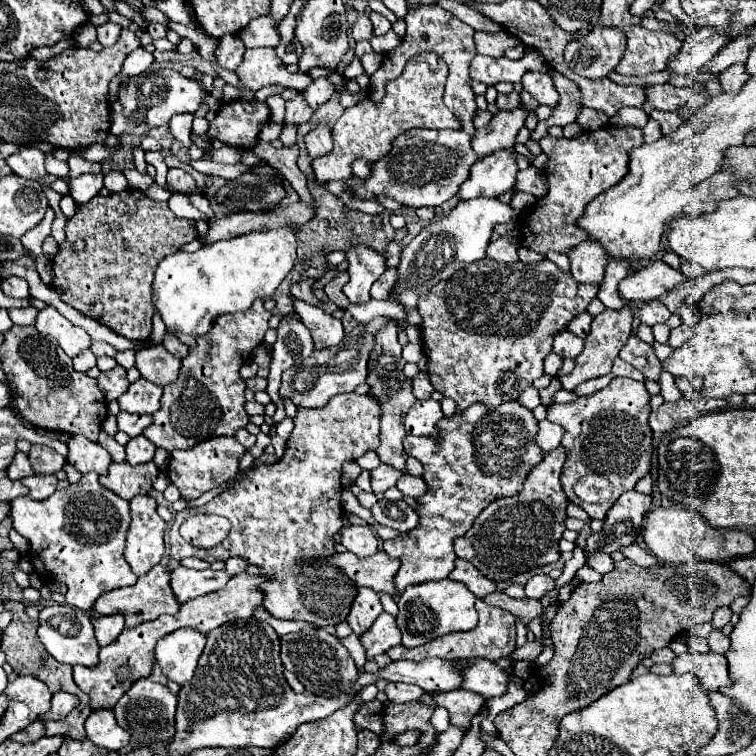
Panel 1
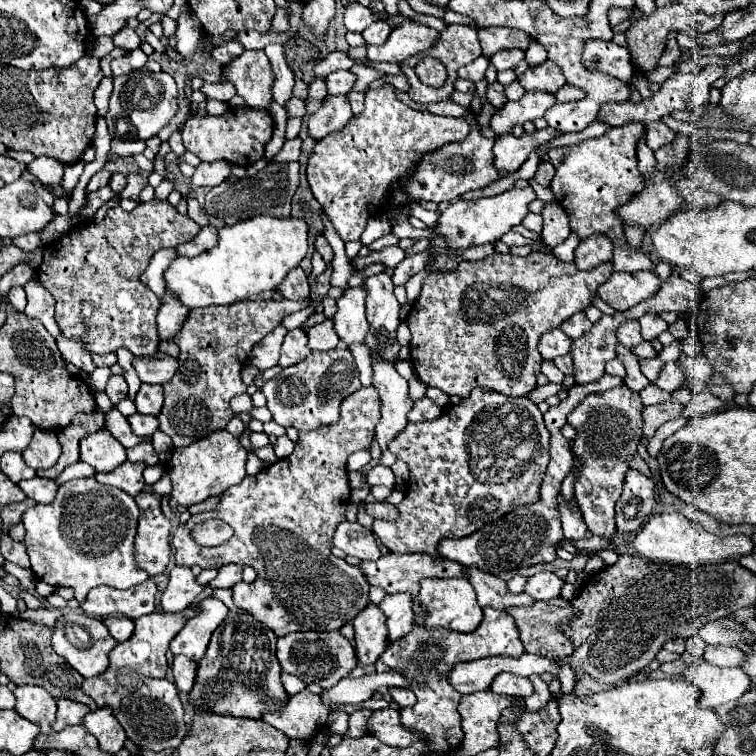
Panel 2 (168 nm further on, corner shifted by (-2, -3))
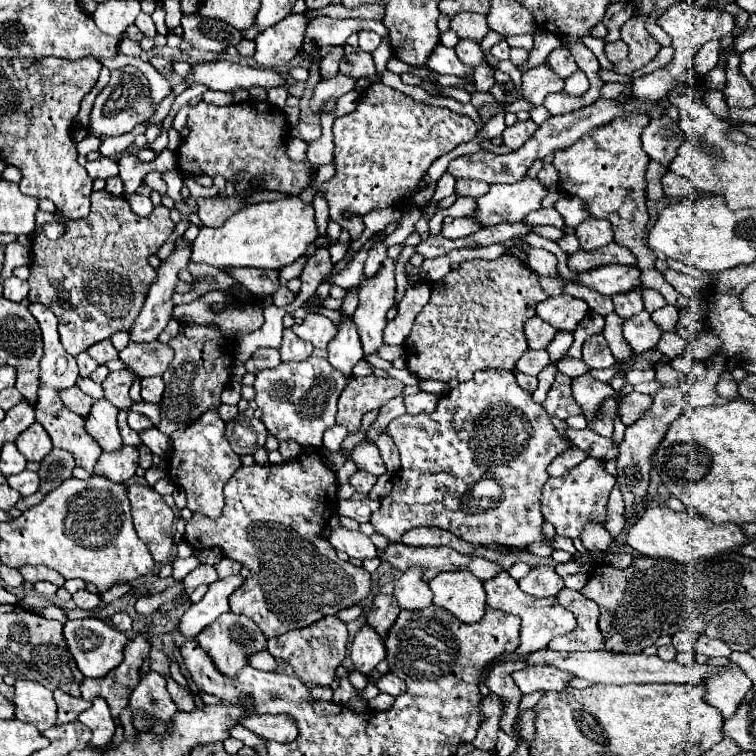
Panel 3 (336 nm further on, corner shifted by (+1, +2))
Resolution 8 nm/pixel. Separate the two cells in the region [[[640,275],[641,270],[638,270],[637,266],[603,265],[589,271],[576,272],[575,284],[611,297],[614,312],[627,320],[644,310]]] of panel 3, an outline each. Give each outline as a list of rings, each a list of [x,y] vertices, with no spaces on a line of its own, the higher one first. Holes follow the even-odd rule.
[[[625,264],[603,265],[581,273],[576,272],[575,284],[594,289],[607,297],[641,288],[641,270]]]
[[[639,287],[632,288],[627,293],[616,293],[611,299],[614,312],[623,320],[627,320],[644,310],[641,288]]]

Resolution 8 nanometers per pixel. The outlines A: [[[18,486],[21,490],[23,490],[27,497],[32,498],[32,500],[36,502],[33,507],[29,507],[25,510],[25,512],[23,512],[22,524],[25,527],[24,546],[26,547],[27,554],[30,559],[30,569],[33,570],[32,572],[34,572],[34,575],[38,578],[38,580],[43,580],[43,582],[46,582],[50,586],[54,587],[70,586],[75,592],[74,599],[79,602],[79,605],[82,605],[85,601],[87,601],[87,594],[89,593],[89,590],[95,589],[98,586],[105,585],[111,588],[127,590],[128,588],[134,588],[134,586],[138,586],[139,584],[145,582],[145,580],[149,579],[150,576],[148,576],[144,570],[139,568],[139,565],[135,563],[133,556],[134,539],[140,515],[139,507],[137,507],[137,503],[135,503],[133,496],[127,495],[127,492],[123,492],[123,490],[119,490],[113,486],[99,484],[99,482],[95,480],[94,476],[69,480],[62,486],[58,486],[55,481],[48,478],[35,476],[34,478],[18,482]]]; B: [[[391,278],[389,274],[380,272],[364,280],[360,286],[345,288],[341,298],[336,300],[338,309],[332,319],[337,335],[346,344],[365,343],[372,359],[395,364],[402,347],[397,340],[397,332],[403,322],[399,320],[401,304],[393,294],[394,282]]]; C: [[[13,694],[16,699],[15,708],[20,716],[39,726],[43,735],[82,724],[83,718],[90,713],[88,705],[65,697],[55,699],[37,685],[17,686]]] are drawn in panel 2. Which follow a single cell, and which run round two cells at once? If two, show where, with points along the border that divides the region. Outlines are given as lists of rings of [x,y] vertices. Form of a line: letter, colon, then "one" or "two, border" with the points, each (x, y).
A: two, border (58, 486), (54, 497), (48, 503), (36, 503)
B: two, border (364, 282), (366, 288), (365, 314), (368, 326), (364, 335), (364, 342)
C: two, border (56, 699), (55, 718), (51, 725), (52, 730)

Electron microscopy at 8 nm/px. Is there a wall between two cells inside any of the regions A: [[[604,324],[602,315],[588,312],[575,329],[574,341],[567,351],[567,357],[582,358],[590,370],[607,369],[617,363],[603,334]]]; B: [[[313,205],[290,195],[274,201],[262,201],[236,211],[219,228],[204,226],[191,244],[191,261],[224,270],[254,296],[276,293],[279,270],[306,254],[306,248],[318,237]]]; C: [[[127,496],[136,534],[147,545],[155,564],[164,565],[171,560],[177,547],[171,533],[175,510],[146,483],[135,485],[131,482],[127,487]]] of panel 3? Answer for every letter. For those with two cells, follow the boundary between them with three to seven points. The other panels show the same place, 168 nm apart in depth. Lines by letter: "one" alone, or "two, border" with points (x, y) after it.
A: two, border (602, 333), (598, 332), (591, 335), (583, 343), (580, 350), (581, 357)
B: two, border (223, 269), (232, 266), (244, 266), (274, 269), (277, 271)
C: one

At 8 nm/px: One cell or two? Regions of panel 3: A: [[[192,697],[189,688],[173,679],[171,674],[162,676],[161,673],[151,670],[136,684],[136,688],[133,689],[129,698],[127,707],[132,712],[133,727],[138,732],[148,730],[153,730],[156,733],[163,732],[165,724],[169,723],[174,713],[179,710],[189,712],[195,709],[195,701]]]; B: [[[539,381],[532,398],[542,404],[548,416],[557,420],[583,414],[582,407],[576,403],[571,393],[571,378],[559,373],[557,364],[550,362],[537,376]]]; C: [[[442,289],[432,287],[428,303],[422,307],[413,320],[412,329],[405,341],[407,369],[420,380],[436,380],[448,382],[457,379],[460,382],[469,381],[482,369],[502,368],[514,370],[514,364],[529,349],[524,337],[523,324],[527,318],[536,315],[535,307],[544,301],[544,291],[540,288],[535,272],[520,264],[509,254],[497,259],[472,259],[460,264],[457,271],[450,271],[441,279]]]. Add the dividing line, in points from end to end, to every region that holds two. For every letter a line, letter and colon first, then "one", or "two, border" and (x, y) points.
A: two, border (165, 676), (164, 680), (168, 695), (178, 710)
B: two, border (557, 371), (550, 387), (542, 403)
C: one

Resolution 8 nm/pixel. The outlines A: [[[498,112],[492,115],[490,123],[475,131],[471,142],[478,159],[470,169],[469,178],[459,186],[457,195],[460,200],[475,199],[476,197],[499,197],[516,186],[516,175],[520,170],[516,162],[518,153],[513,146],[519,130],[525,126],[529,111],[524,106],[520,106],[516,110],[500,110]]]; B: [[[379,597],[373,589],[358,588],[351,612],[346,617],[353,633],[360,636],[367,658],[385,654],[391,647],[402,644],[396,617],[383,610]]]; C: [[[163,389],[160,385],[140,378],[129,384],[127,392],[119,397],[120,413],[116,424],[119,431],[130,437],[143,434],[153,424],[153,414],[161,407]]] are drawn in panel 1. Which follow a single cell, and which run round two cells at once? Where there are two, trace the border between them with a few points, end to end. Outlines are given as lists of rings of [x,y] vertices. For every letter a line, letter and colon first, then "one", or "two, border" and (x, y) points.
A: two, border (512, 149), (500, 149), (495, 153), (485, 154), (478, 158)
B: two, border (383, 610), (369, 628), (359, 635)
C: two, border (120, 411), (126, 410), (152, 416)

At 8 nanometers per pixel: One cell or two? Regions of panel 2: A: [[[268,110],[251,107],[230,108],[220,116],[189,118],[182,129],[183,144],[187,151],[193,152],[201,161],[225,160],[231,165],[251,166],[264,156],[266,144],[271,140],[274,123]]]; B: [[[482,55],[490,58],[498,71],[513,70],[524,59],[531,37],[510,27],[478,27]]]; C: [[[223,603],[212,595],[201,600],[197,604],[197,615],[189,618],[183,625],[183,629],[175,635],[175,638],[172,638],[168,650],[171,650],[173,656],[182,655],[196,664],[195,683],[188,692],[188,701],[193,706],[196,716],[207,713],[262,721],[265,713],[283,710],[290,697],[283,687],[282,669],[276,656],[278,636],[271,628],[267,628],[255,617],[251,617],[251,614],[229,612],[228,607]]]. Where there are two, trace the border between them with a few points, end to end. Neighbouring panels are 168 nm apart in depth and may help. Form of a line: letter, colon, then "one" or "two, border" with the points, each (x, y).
A: one
B: two, border (524, 51), (517, 48), (503, 49), (496, 52), (490, 58)
C: two, border (230, 612), (213, 631), (204, 655), (196, 664)

